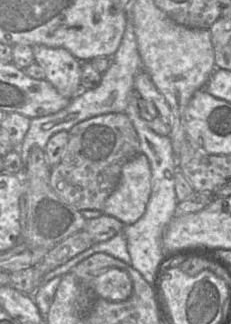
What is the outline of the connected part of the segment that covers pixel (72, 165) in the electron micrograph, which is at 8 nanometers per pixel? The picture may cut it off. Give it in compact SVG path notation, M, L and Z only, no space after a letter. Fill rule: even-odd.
M124 112L92 117L73 126L68 134L61 161L51 169L49 186L78 211L102 212L106 199L118 184L123 165L141 152L138 134Z

